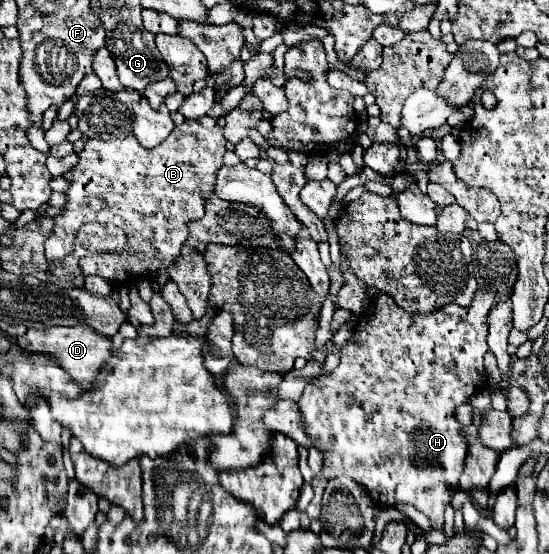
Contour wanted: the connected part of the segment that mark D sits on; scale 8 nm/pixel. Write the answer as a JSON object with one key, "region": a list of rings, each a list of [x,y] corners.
{"region":[[[29,327],[24,335],[16,338],[17,345],[27,353],[41,353],[53,357],[77,383],[93,383],[99,375],[107,357],[111,357],[111,341],[89,327],[47,327],[35,329]]]}

